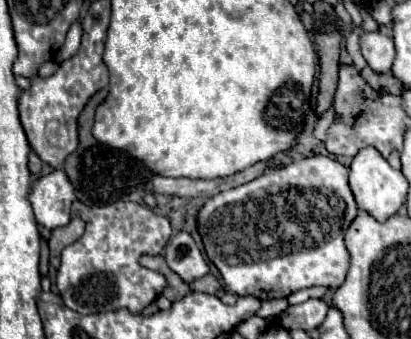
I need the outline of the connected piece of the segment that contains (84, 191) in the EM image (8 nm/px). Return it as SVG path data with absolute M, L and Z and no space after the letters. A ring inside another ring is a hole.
M104 88L104 90L96 92L96 94L88 100L84 112L82 112L80 118L78 118L80 144L78 144L78 148L66 158L66 164L64 164L64 170L66 170L70 182L72 182L74 188L76 188L78 200L82 200L84 204L90 204L90 206L92 206L92 204L98 204L98 206L102 204L102 206L104 206L104 204L112 204L112 202L116 202L116 200L122 200L122 198L130 192L128 188L132 188L132 174L134 174L134 192L140 190L142 184L148 182L148 168L146 168L140 160L134 158L134 164L132 164L132 158L130 158L126 152L120 152L120 150L116 152L114 148L100 144L100 142L92 136L94 112L96 112L98 104L104 102L106 94L108 94L108 90ZM84 150L86 150L86 168L84 168Z

